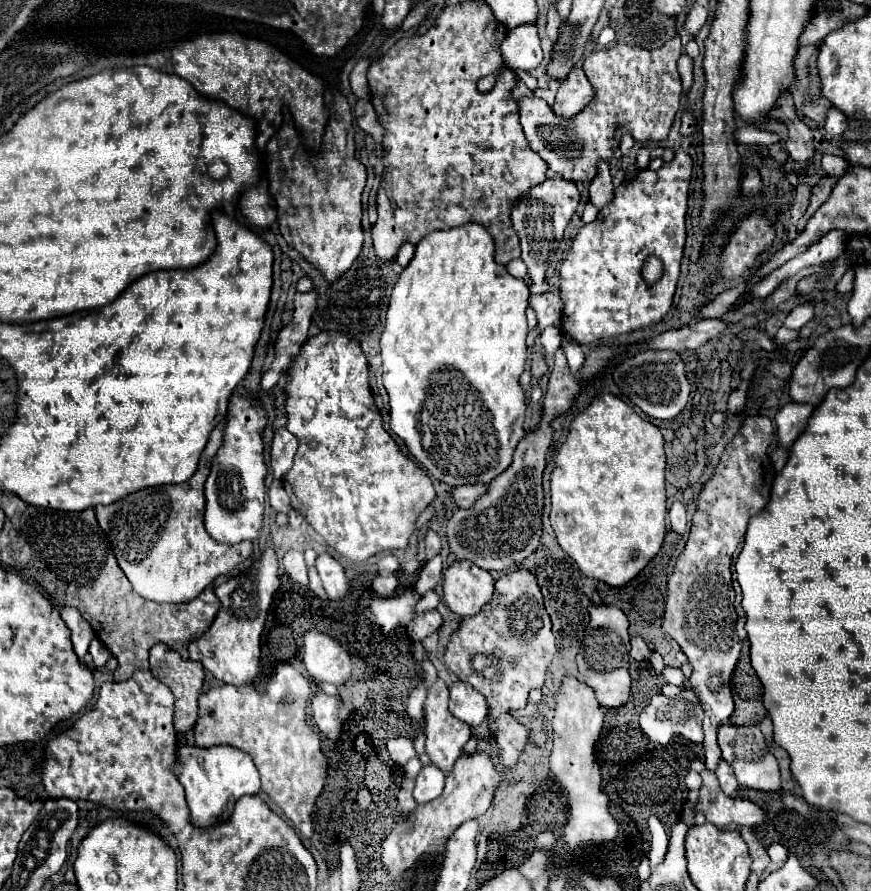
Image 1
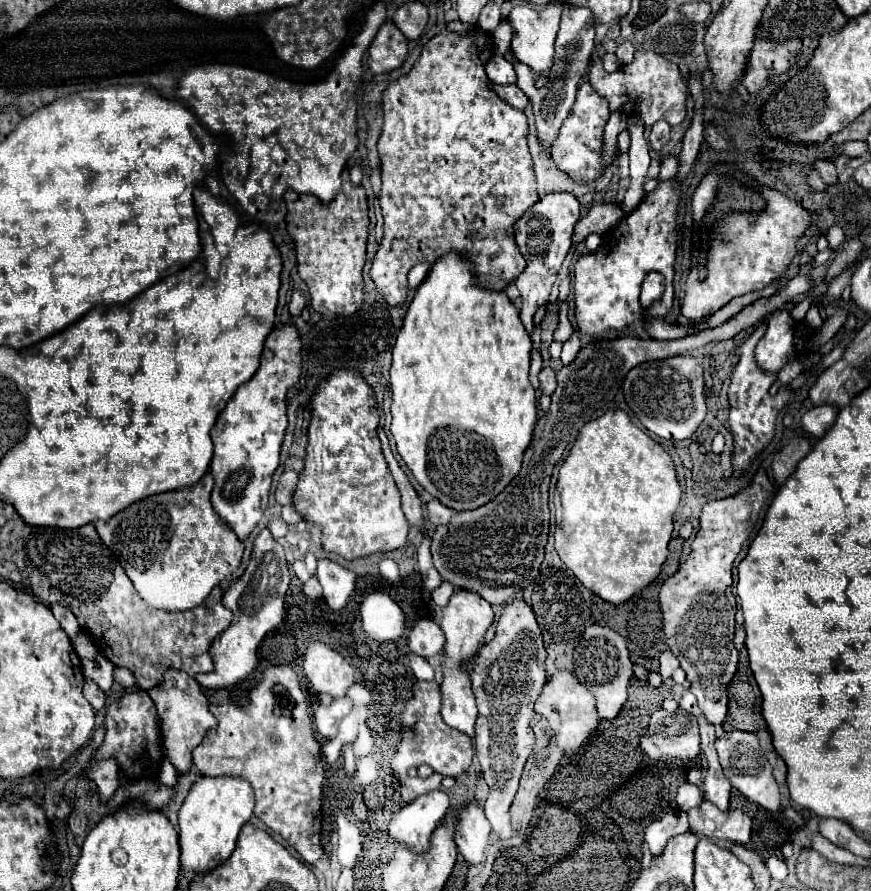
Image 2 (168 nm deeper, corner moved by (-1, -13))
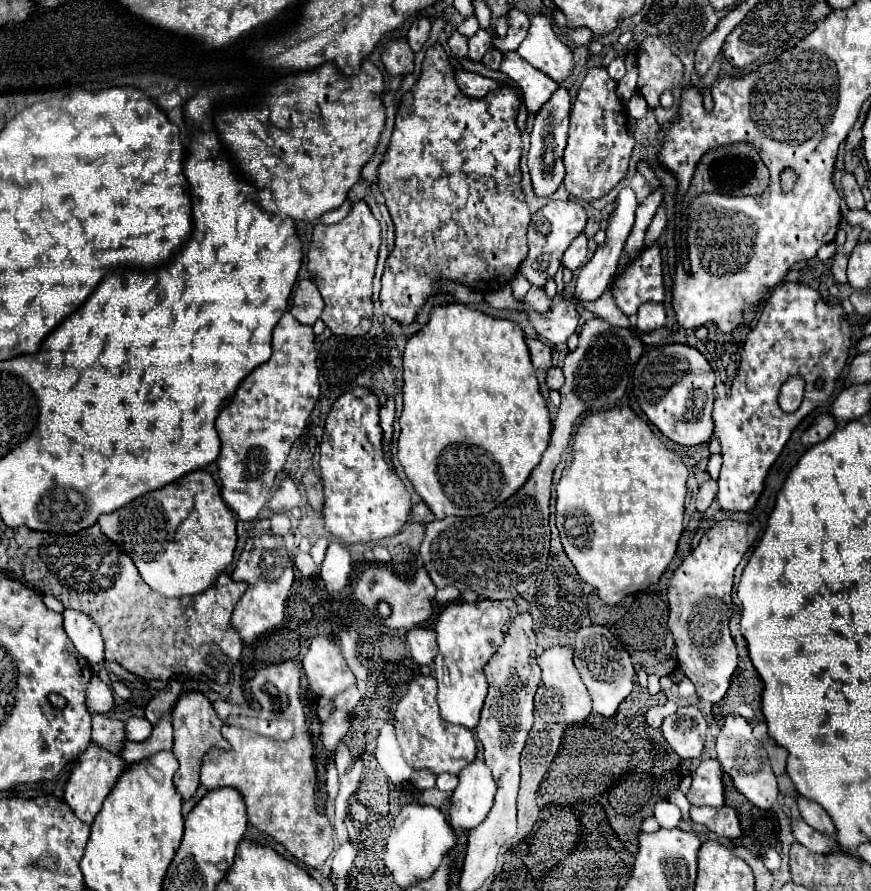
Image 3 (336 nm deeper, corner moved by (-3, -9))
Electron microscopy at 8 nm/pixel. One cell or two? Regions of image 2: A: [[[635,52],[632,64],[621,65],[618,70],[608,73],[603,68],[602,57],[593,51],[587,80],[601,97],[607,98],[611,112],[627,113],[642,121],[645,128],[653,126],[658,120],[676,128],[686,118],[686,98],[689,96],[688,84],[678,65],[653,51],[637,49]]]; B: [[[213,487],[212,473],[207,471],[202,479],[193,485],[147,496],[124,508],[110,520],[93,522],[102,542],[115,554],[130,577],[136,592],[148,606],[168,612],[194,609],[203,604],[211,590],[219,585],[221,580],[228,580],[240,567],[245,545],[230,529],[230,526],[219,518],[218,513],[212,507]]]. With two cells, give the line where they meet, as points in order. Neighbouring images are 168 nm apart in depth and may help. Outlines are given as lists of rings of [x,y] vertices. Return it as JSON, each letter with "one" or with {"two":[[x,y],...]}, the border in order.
{"A":"one","B":"one"}

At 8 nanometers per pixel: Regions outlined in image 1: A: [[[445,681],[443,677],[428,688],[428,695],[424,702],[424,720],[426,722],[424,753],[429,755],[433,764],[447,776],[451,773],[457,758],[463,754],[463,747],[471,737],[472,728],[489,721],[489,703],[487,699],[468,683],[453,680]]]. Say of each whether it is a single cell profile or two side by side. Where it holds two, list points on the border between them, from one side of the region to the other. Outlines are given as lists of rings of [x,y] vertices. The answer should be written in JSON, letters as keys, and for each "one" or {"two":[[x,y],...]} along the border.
{"A":{"two":[[448,683],[448,710],[471,728]]}}

